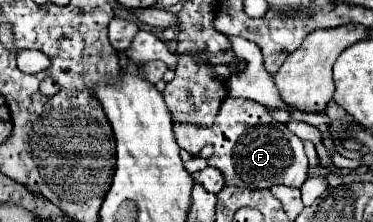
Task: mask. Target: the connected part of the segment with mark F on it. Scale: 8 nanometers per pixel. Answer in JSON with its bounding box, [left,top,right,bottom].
[173,98,307,188]

